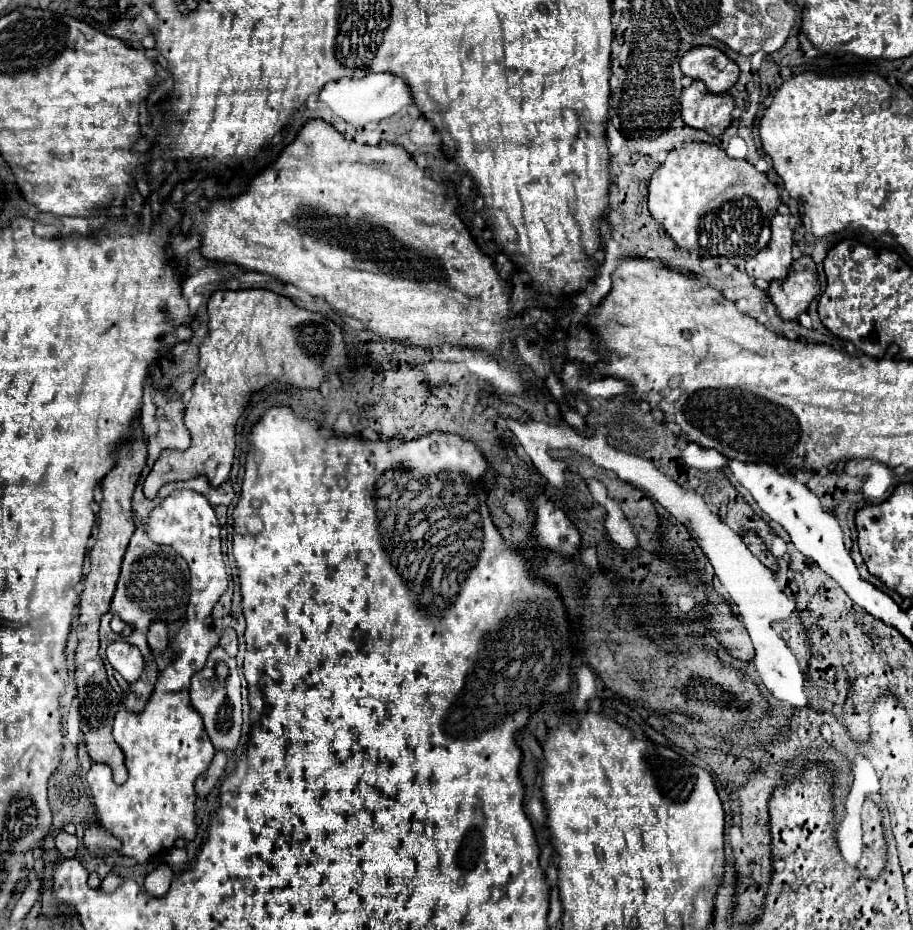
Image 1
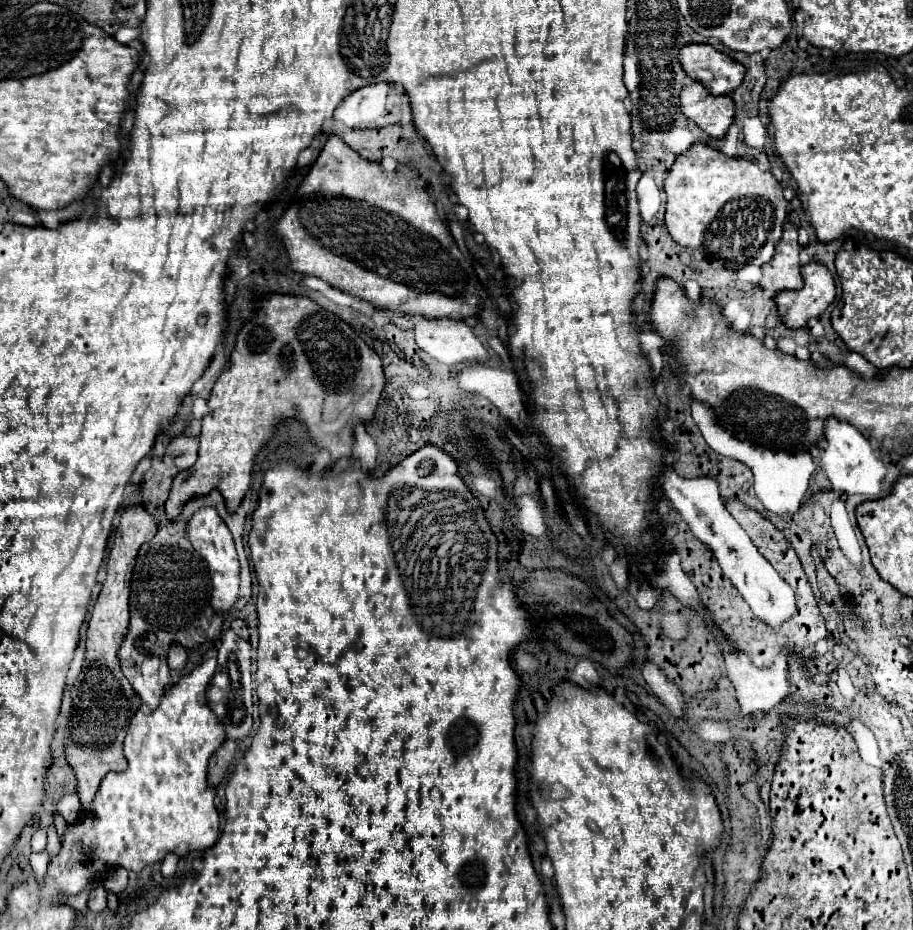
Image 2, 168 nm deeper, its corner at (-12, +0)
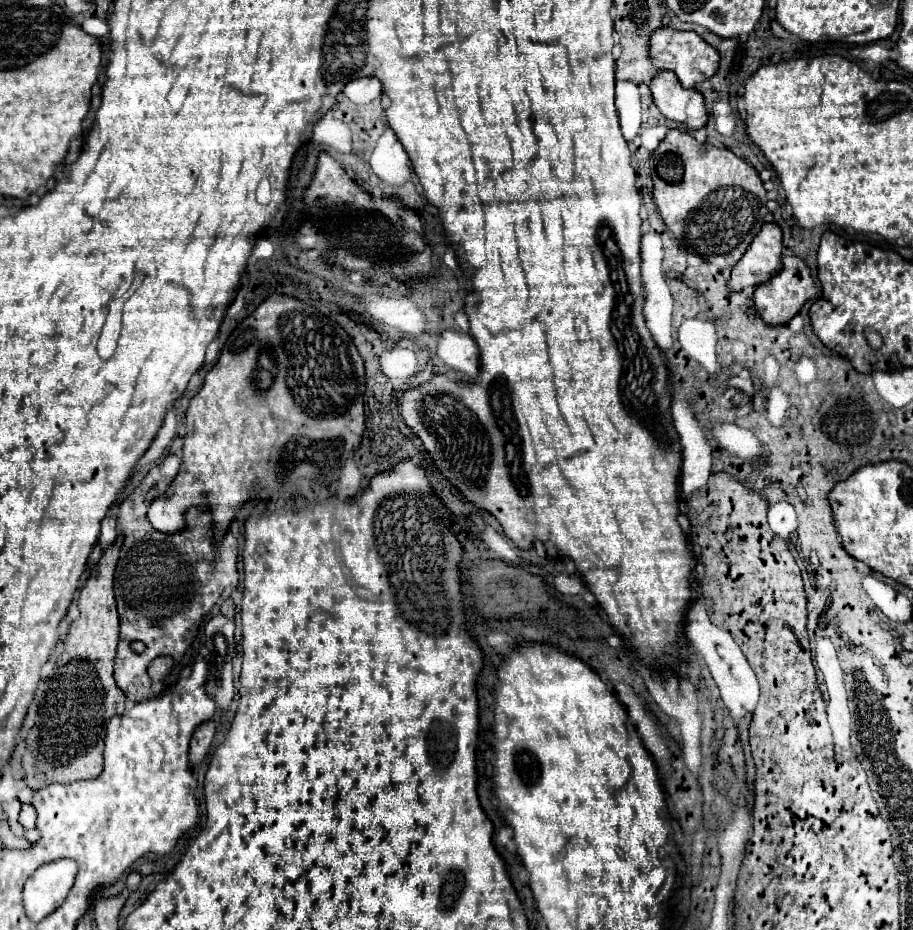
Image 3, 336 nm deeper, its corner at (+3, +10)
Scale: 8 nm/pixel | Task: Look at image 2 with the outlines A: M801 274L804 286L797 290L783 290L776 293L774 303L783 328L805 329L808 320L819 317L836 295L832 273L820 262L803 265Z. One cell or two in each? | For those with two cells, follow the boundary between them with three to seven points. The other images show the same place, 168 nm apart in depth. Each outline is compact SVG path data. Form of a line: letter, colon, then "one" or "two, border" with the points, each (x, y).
A: one

